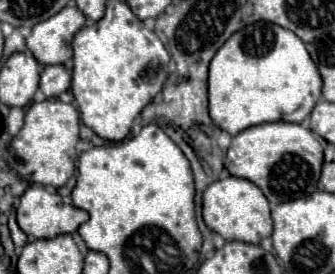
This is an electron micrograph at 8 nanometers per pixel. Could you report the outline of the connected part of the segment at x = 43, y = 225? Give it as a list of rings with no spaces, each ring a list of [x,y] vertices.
[[[30,185],[20,197],[16,219],[26,235],[36,239],[54,239],[56,235],[74,233],[88,221],[88,213],[66,205],[58,193],[46,191],[42,185]]]

